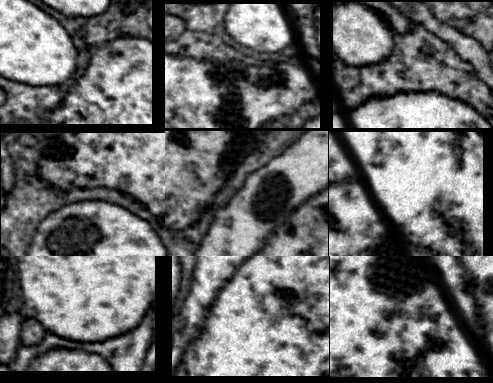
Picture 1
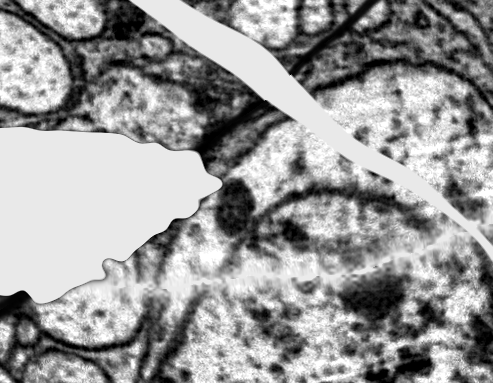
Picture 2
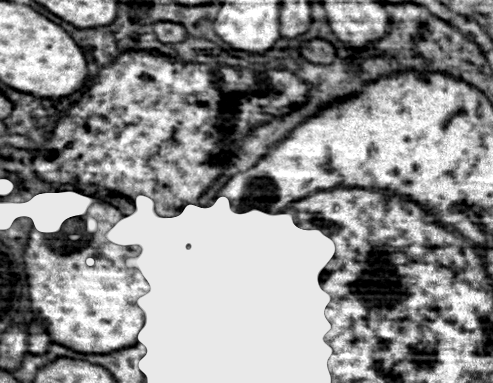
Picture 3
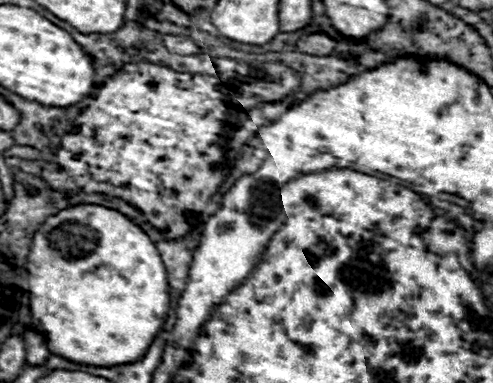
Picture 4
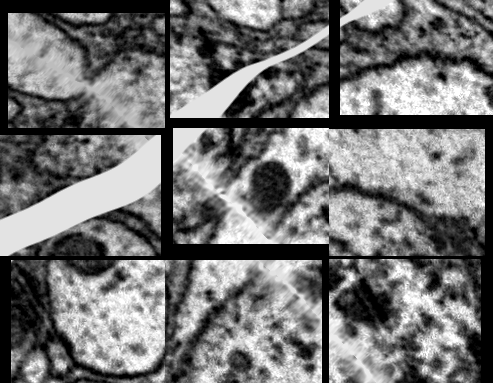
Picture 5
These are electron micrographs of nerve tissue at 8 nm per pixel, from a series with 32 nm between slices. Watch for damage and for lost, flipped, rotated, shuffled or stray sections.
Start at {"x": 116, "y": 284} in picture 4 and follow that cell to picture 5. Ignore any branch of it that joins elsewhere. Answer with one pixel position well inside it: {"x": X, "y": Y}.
{"x": 116, "y": 293}

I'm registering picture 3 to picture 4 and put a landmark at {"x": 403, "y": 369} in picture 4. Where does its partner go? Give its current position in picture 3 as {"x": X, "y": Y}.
{"x": 416, "y": 374}

